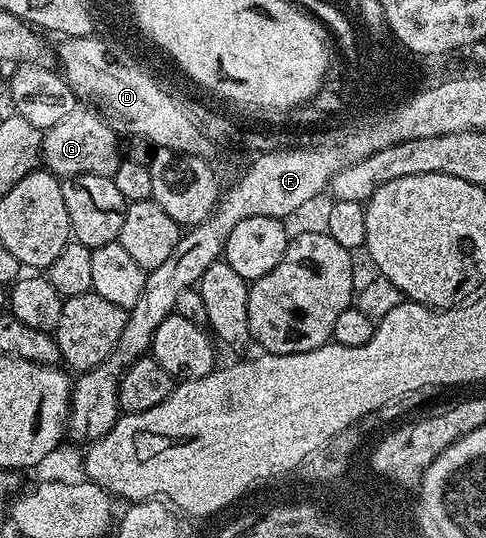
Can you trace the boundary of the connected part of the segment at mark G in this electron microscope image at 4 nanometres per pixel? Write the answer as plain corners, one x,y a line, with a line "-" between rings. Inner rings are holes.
79,108
59,120
41,135
41,157
44,169
50,170
58,178
64,180
80,174
113,177
115,168
123,161
123,150
117,147
118,131
102,120
92,109

